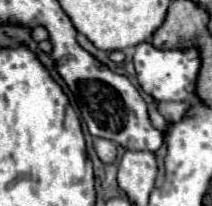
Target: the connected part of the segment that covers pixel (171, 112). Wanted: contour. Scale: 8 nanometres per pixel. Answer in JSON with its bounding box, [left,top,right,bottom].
[157,102,193,122]

